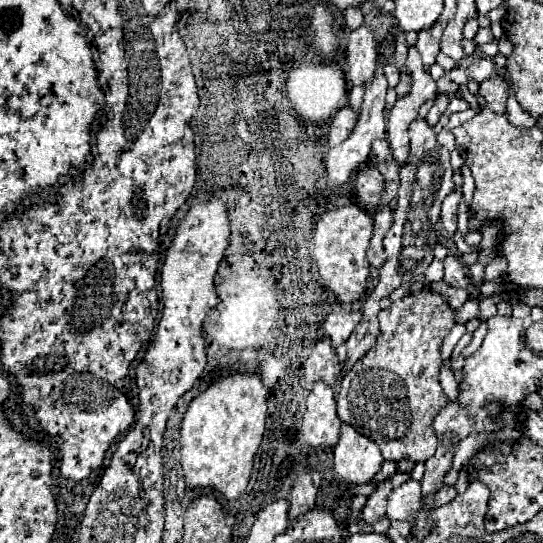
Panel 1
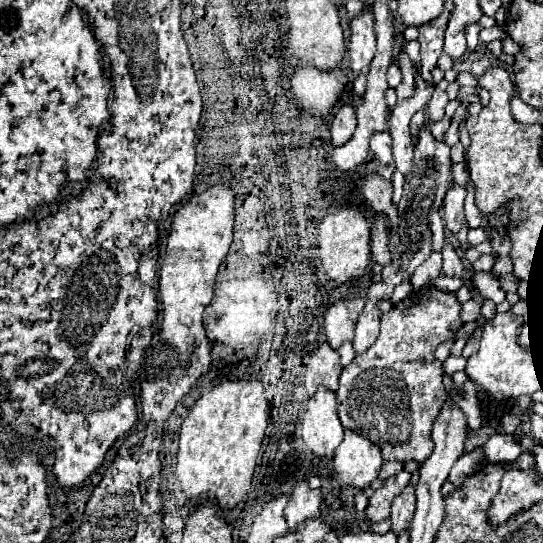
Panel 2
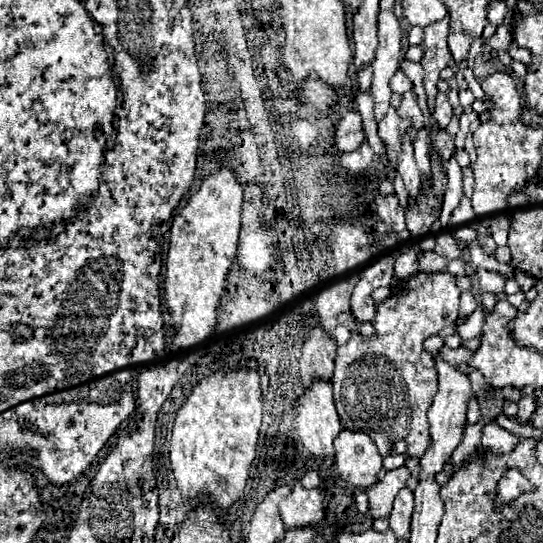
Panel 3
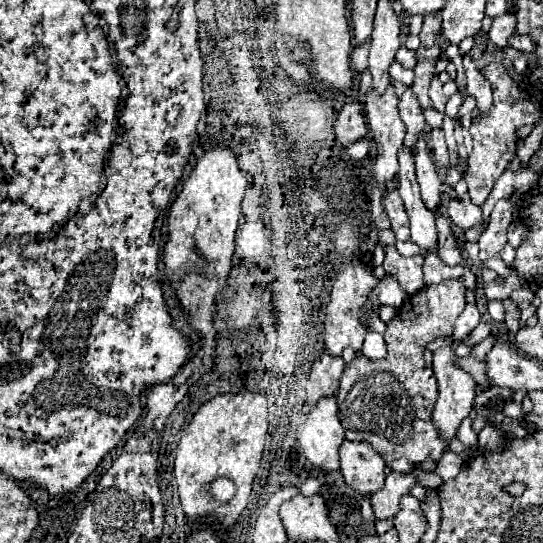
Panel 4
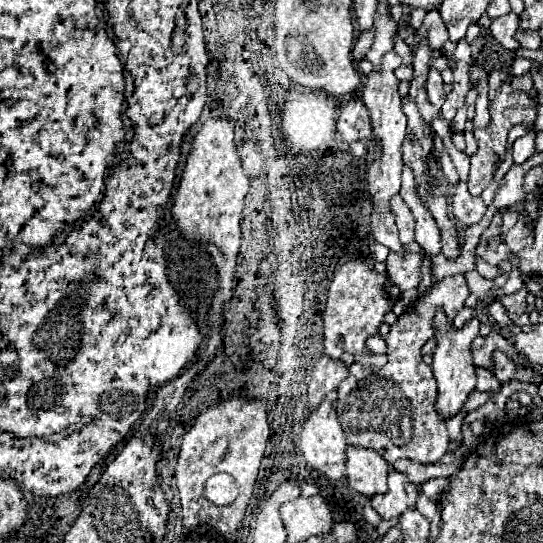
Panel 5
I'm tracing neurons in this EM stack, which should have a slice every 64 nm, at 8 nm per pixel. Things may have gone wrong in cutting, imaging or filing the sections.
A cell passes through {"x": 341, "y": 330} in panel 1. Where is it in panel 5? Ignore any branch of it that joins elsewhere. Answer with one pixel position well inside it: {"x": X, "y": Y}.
{"x": 357, "y": 303}

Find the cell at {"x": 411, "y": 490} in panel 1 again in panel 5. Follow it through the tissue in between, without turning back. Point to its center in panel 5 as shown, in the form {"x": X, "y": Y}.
{"x": 415, "y": 528}

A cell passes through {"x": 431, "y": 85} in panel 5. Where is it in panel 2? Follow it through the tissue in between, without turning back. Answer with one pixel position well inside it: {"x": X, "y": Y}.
{"x": 437, "y": 108}

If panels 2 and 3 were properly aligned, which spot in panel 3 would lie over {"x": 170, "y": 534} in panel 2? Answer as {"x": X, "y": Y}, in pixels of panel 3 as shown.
{"x": 167, "y": 525}

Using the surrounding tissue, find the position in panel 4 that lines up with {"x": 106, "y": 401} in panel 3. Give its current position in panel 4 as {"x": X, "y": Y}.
{"x": 110, "y": 411}

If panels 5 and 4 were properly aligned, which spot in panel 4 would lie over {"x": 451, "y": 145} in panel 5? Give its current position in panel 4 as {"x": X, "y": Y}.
{"x": 451, "y": 145}

